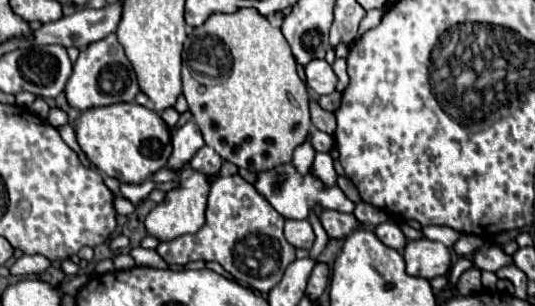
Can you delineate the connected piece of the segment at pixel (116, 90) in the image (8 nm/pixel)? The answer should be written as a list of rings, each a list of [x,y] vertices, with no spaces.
[[[110,34],[94,44],[88,44],[86,50],[80,52],[78,60],[74,62],[72,76],[66,84],[66,98],[70,106],[78,110],[88,110],[94,106],[108,106],[116,102],[132,102],[134,96],[140,92],[134,68],[124,54],[124,48],[116,40],[116,34]]]

